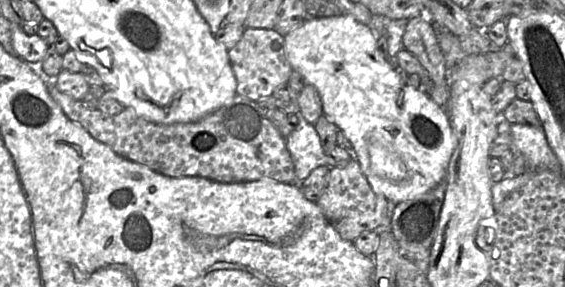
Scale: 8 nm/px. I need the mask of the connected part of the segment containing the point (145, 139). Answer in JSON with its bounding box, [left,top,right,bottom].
[47,81,296,183]

